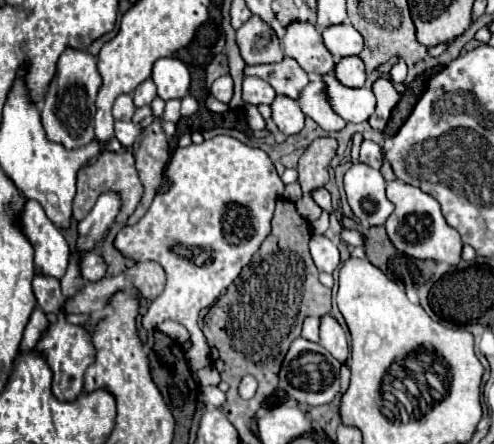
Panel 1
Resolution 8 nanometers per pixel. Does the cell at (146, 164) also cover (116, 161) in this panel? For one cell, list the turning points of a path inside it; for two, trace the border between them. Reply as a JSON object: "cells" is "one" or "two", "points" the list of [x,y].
{"cells":"two","points":[[128,223],[128,219],[135,213],[144,194],[144,186],[136,169],[134,155]]}

